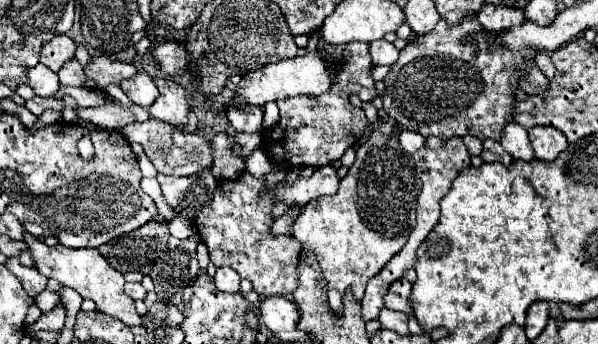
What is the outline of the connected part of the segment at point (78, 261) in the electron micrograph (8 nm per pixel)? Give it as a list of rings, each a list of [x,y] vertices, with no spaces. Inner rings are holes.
[[[25,233],[25,243],[29,245],[33,259],[35,259],[35,267],[41,275],[59,281],[61,285],[73,287],[83,299],[91,299],[97,305],[97,311],[111,315],[119,321],[123,321],[129,327],[135,325],[143,325],[143,317],[135,311],[133,299],[129,295],[123,293],[123,285],[125,279],[119,271],[115,271],[97,249],[69,249],[69,247],[47,247],[43,241],[35,239],[33,235]]]

